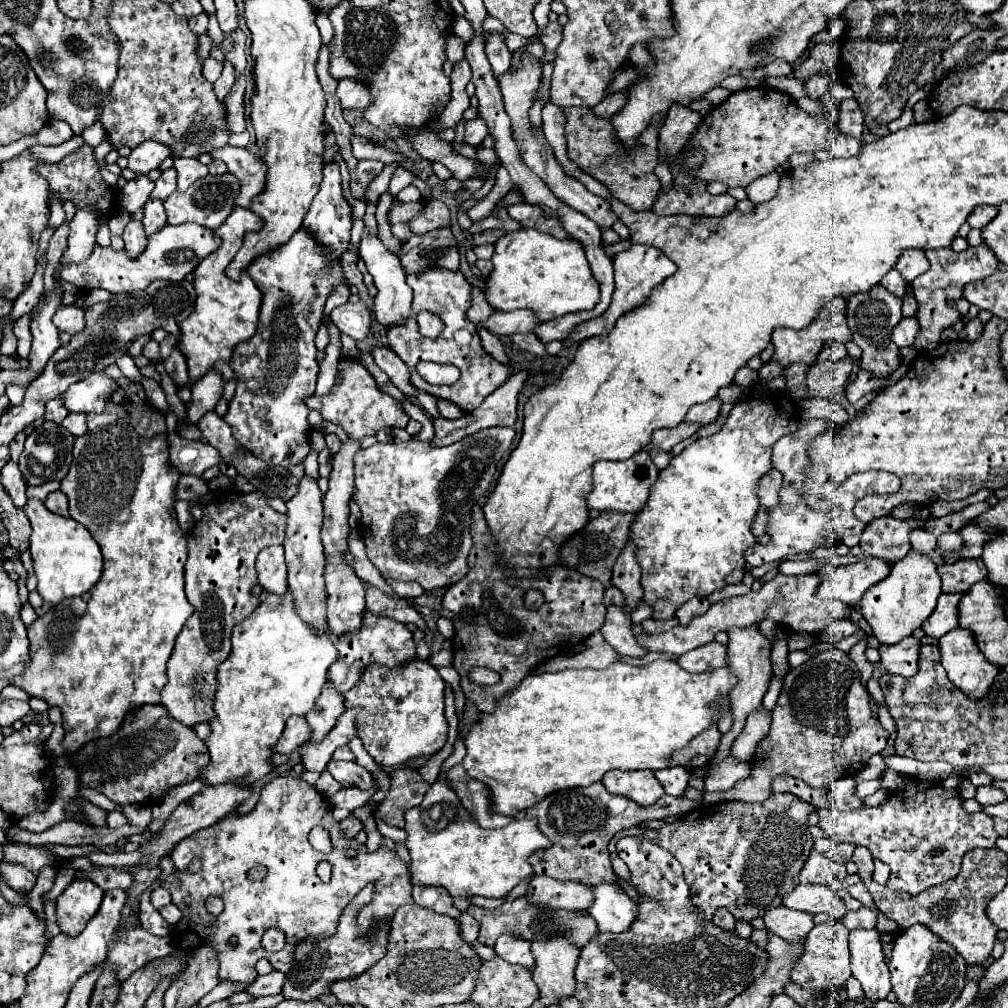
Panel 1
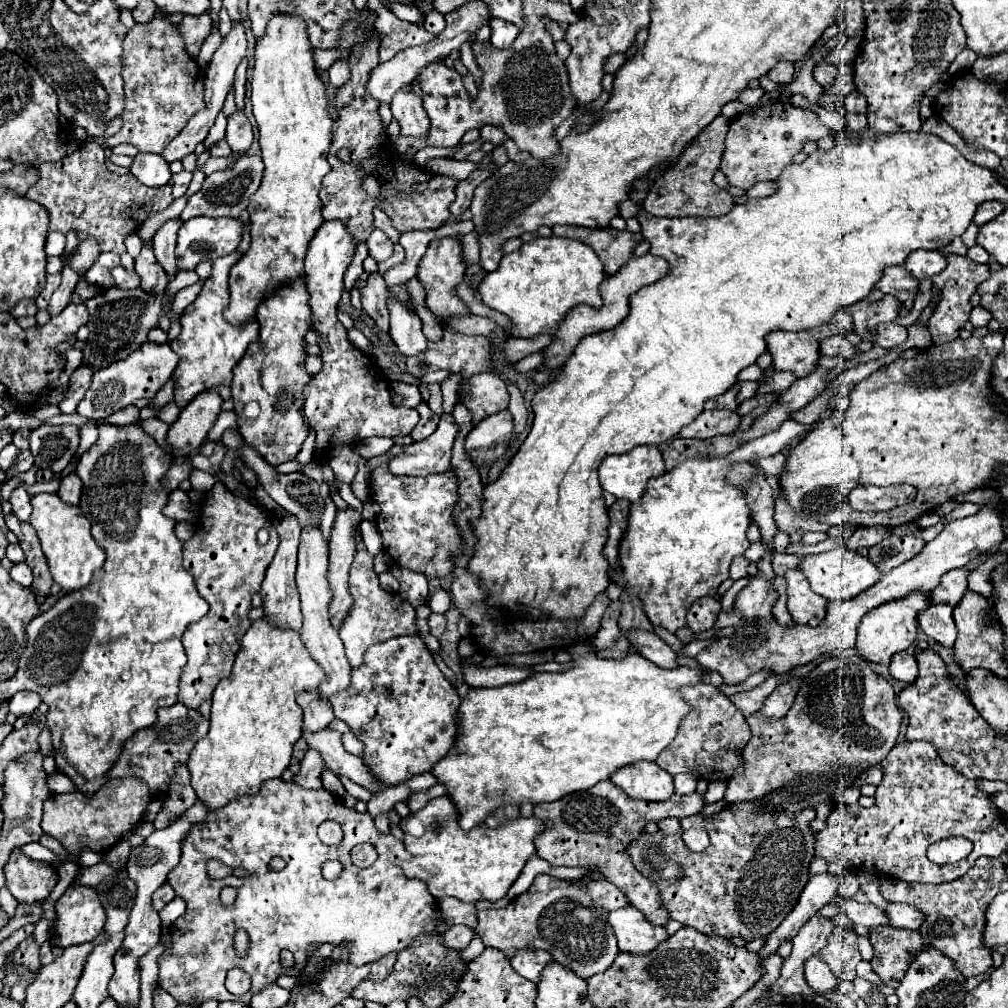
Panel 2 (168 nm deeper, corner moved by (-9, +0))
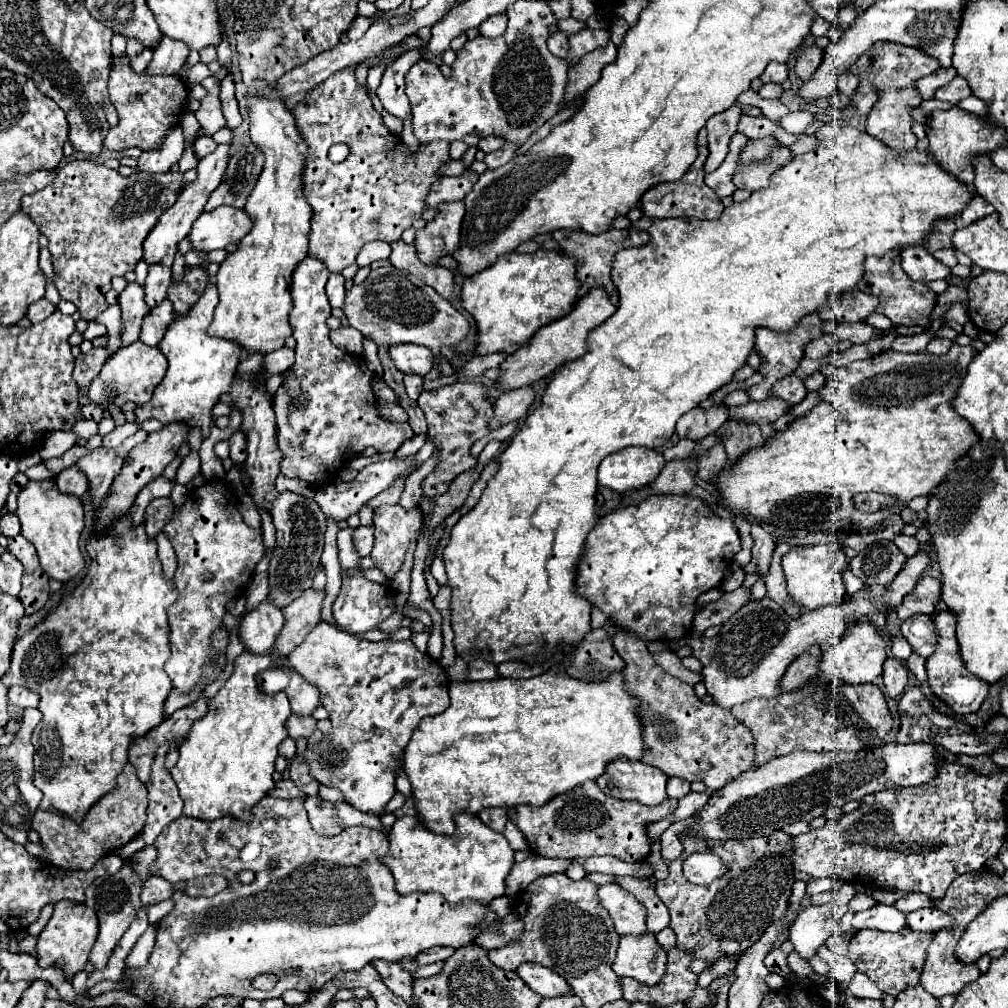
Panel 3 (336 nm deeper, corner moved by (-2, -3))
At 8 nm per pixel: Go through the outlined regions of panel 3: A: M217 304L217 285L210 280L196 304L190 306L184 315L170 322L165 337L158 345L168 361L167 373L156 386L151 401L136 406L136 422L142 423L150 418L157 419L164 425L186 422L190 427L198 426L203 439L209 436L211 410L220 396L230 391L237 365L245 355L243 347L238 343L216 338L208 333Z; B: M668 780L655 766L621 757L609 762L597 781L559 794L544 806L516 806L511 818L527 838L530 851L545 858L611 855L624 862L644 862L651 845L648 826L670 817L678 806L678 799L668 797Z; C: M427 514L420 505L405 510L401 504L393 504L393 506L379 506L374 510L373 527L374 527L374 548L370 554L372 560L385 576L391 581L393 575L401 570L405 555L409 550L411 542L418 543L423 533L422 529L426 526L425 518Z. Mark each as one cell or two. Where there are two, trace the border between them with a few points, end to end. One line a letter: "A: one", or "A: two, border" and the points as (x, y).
A: one
B: two, border (596, 781), (598, 786), (610, 795), (645, 805), (652, 806), (667, 798)
C: one

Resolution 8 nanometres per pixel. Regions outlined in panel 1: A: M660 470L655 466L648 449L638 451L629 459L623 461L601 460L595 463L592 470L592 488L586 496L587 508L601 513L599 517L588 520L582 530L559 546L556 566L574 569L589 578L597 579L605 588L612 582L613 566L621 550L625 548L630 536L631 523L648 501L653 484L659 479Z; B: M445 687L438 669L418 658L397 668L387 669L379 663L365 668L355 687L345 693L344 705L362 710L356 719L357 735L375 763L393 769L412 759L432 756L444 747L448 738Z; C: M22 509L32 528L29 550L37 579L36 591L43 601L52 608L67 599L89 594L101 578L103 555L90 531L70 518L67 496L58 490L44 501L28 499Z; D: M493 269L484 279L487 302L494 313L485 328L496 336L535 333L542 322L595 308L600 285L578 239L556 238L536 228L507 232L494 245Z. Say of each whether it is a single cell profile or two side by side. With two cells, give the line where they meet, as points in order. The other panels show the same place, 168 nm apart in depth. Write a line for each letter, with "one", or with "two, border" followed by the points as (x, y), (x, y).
A: two, border (601, 513), (607, 510), (628, 513)
B: one
C: two, border (44, 501), (43, 503), (53, 513), (69, 517)
D: two, border (494, 310), (508, 311), (529, 308), (541, 322)

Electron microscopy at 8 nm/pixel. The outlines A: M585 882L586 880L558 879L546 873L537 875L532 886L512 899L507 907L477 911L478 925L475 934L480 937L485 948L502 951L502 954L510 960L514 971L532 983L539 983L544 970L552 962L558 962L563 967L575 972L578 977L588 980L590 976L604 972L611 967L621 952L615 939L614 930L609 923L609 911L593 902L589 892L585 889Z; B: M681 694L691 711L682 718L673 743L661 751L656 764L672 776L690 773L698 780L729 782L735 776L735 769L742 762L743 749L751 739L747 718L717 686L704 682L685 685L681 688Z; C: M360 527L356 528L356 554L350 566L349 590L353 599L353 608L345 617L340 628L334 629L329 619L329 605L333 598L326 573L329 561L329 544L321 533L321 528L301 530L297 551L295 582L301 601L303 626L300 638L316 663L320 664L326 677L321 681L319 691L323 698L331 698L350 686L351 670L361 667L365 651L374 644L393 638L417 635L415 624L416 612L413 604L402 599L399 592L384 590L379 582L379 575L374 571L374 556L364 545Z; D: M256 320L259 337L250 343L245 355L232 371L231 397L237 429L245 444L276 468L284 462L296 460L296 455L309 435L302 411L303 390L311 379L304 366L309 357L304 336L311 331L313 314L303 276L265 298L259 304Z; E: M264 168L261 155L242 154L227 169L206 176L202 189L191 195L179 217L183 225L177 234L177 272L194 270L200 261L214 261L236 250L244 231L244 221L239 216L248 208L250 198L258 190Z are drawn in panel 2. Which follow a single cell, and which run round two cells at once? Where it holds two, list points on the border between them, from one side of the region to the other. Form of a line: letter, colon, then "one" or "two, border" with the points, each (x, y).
A: two, border (510, 960), (521, 949), (542, 949), (551, 955), (553, 961)
B: one
C: two, border (337, 630), (339, 638), (343, 643), (345, 656), (352, 668)
D: one
E: two, border (238, 218), (229, 216), (197, 216), (183, 222)

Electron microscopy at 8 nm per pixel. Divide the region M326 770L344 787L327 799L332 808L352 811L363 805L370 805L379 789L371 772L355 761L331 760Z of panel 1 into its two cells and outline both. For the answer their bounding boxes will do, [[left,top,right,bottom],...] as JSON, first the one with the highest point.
[[326,760,376,789],[327,785,378,811]]

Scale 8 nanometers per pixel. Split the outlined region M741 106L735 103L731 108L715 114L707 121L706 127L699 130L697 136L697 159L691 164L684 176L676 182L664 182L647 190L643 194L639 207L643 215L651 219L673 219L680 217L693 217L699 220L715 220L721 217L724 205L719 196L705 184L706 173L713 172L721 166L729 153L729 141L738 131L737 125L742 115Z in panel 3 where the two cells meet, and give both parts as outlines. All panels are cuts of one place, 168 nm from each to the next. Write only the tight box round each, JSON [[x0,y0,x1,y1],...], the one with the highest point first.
[[704,103,742,173],[639,127,724,220]]

